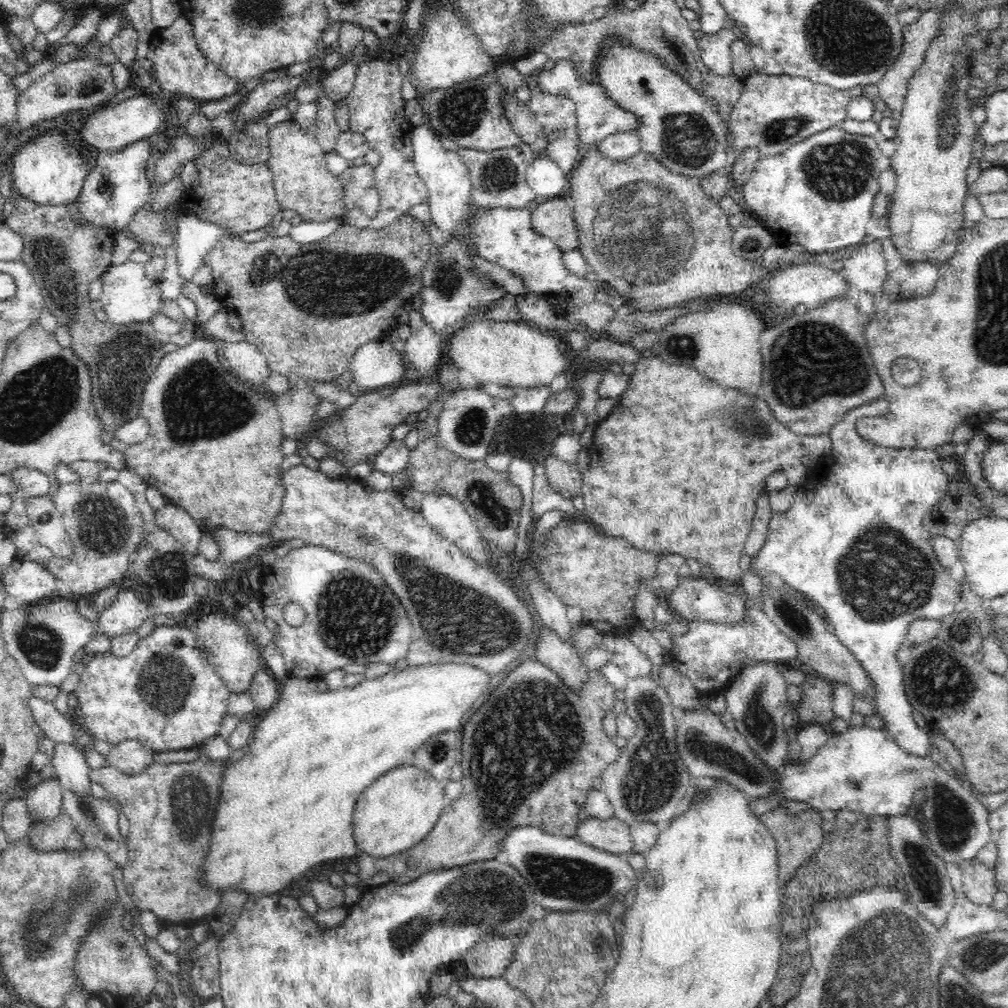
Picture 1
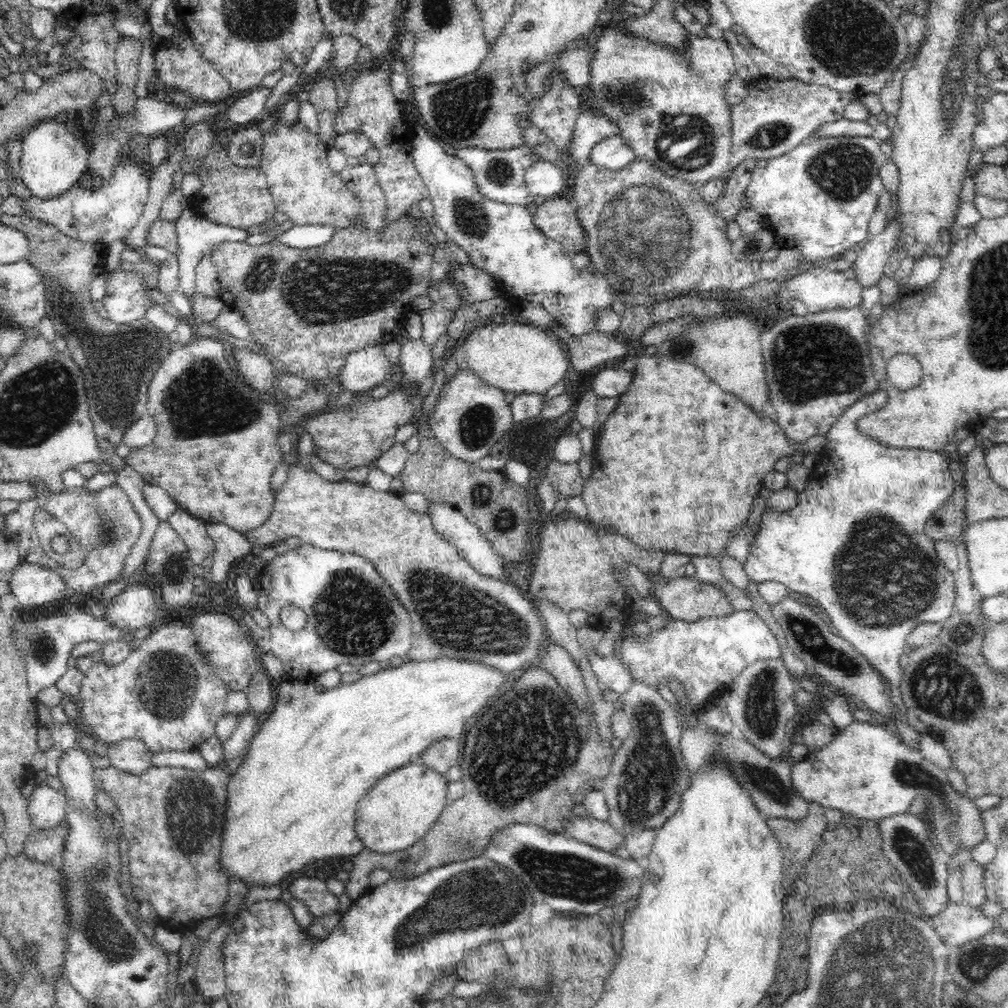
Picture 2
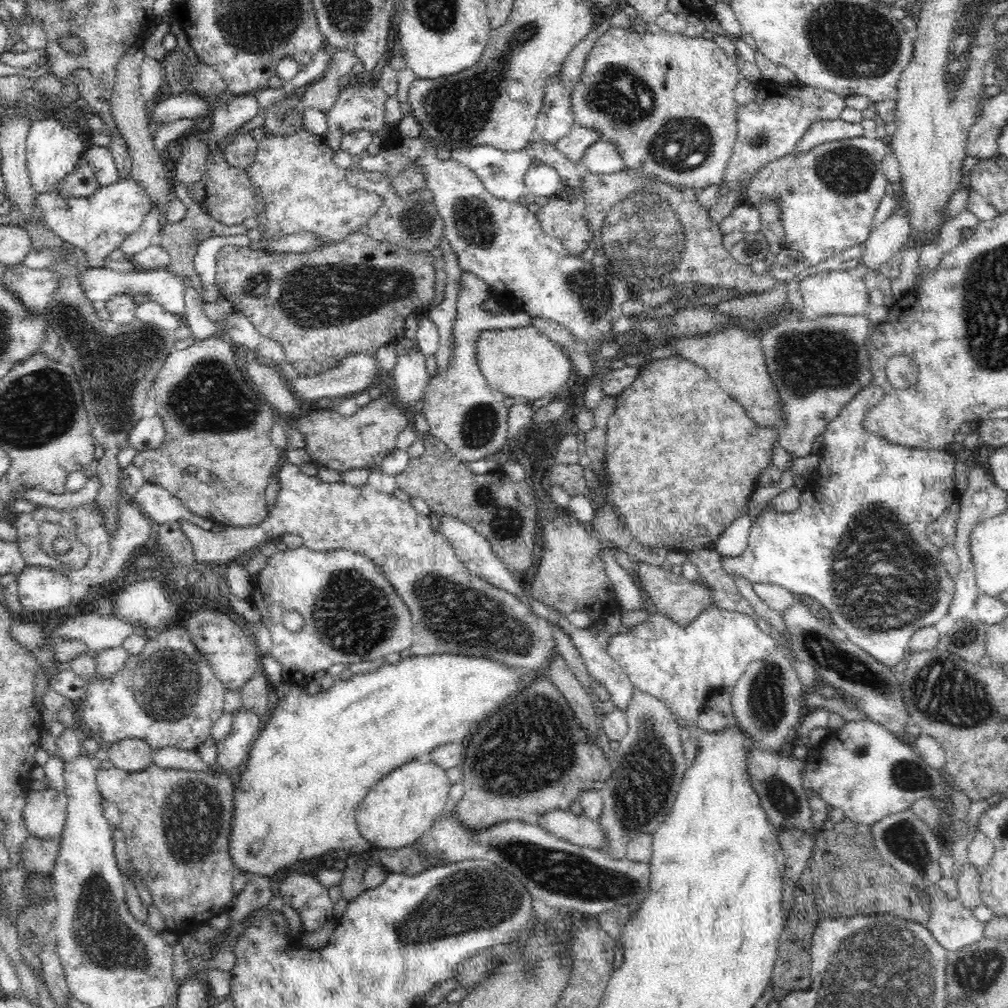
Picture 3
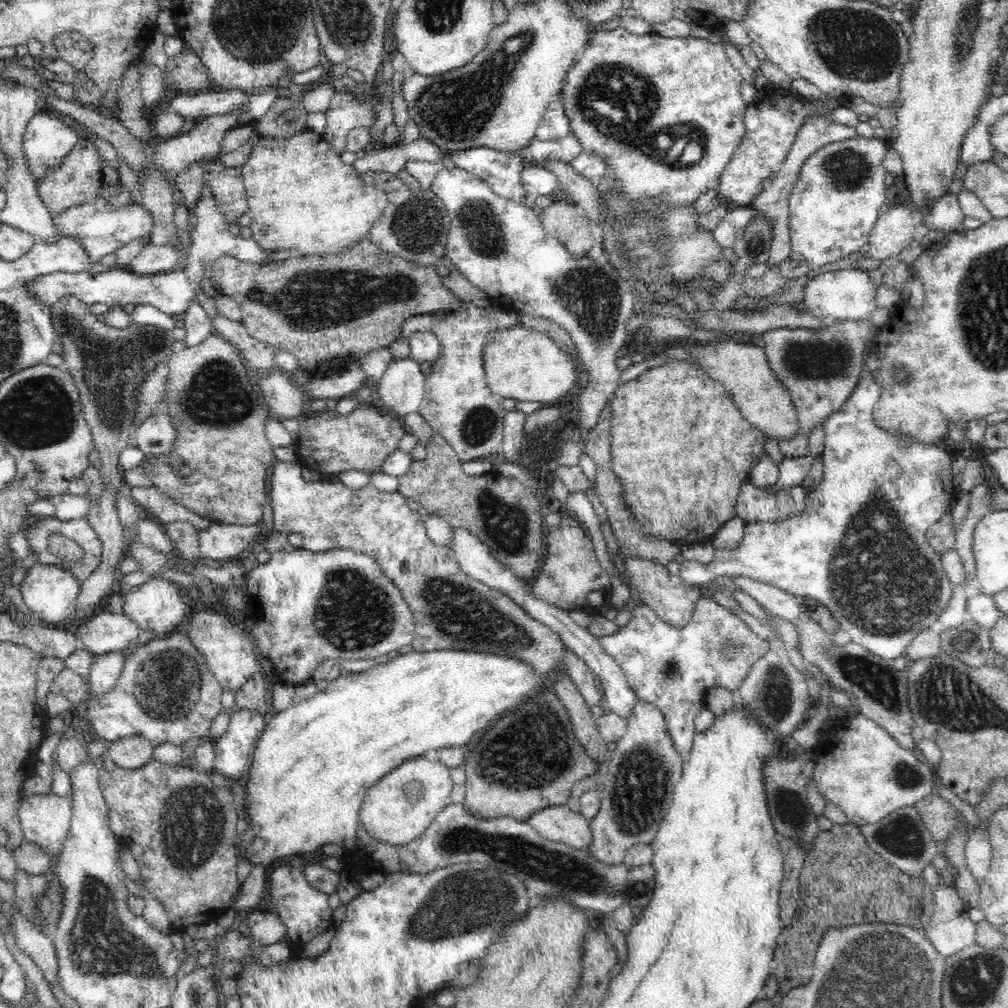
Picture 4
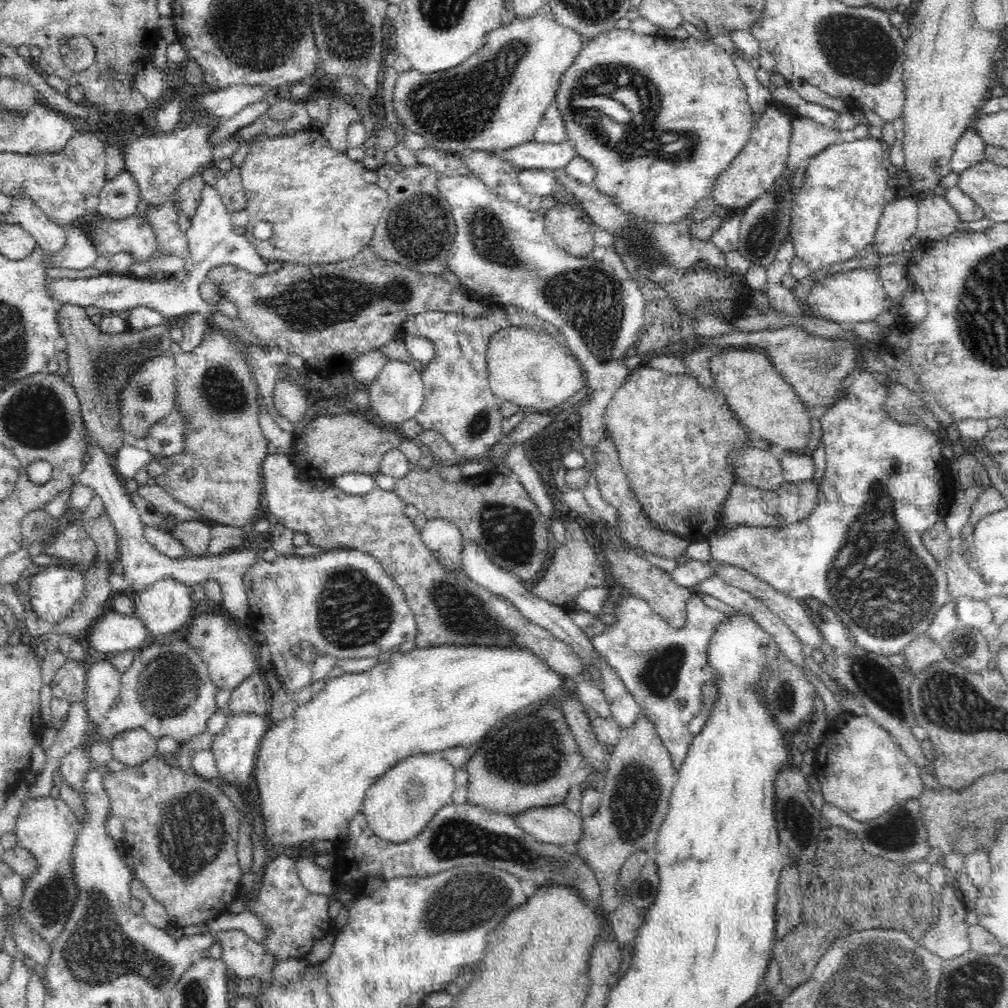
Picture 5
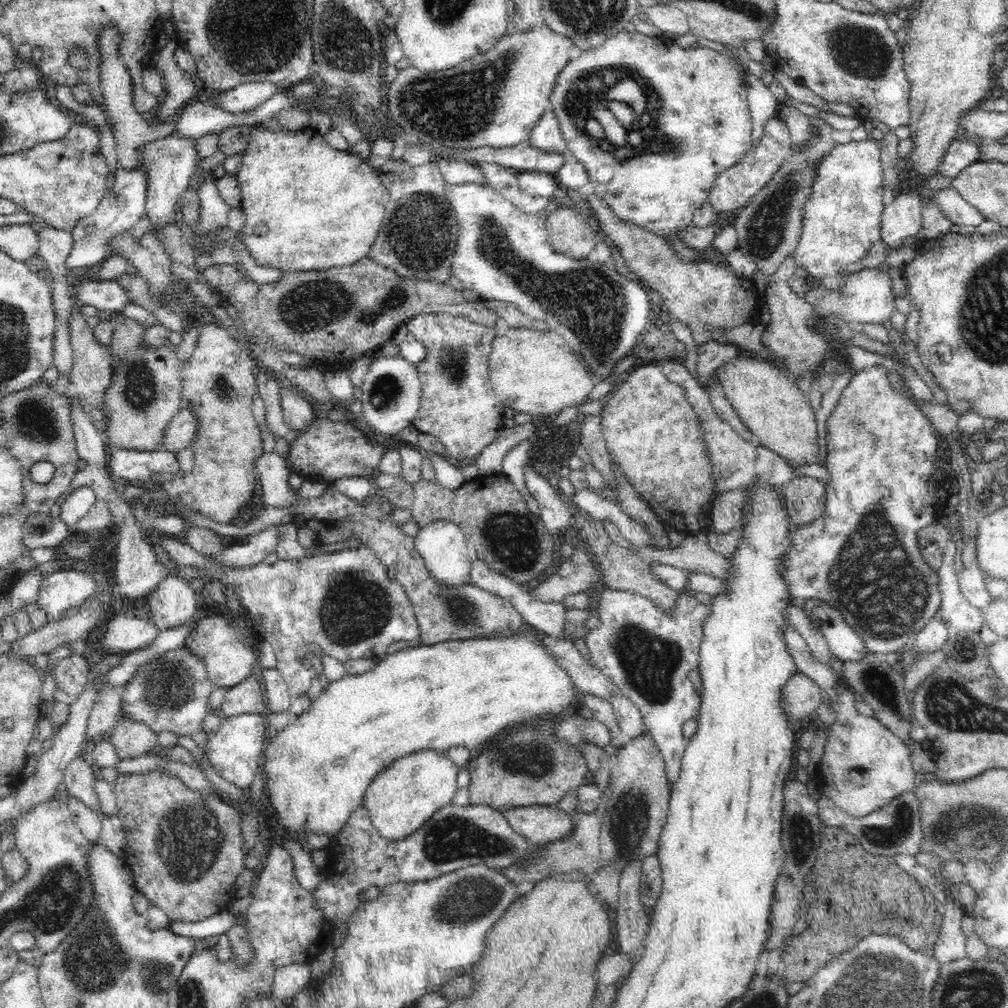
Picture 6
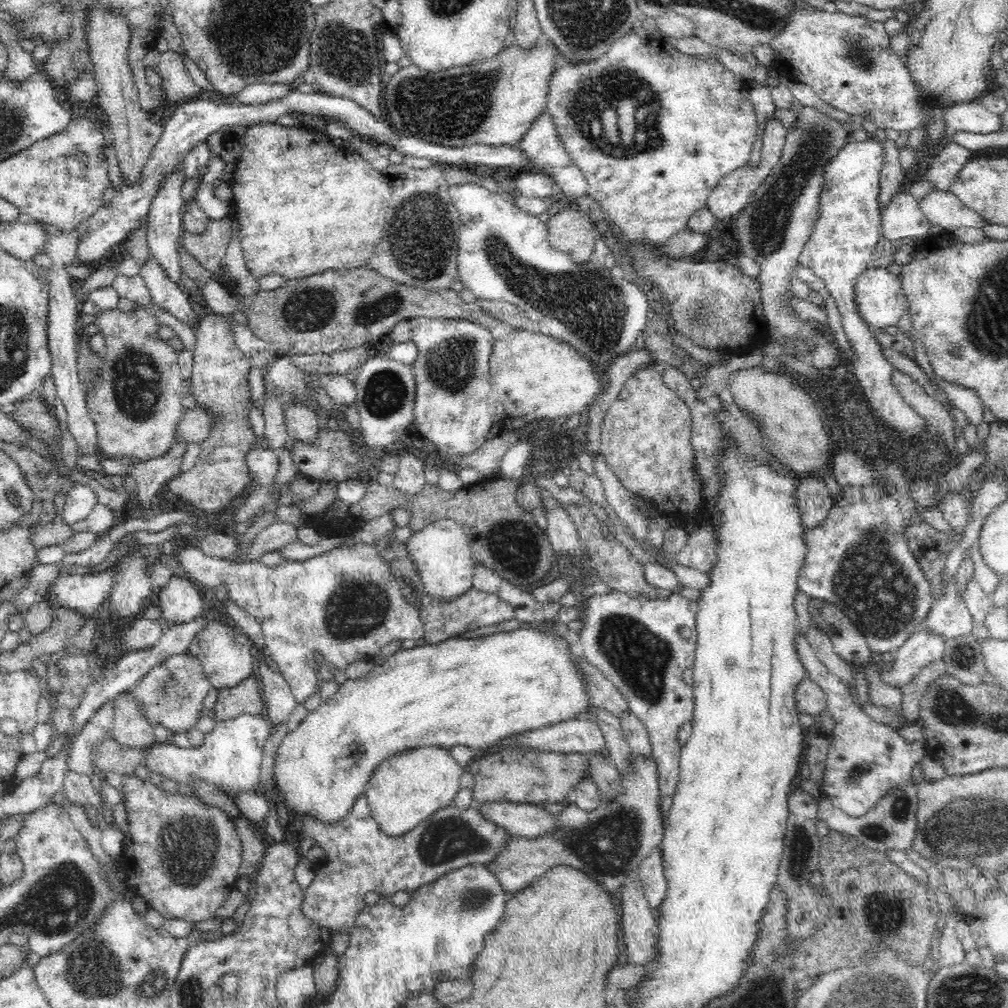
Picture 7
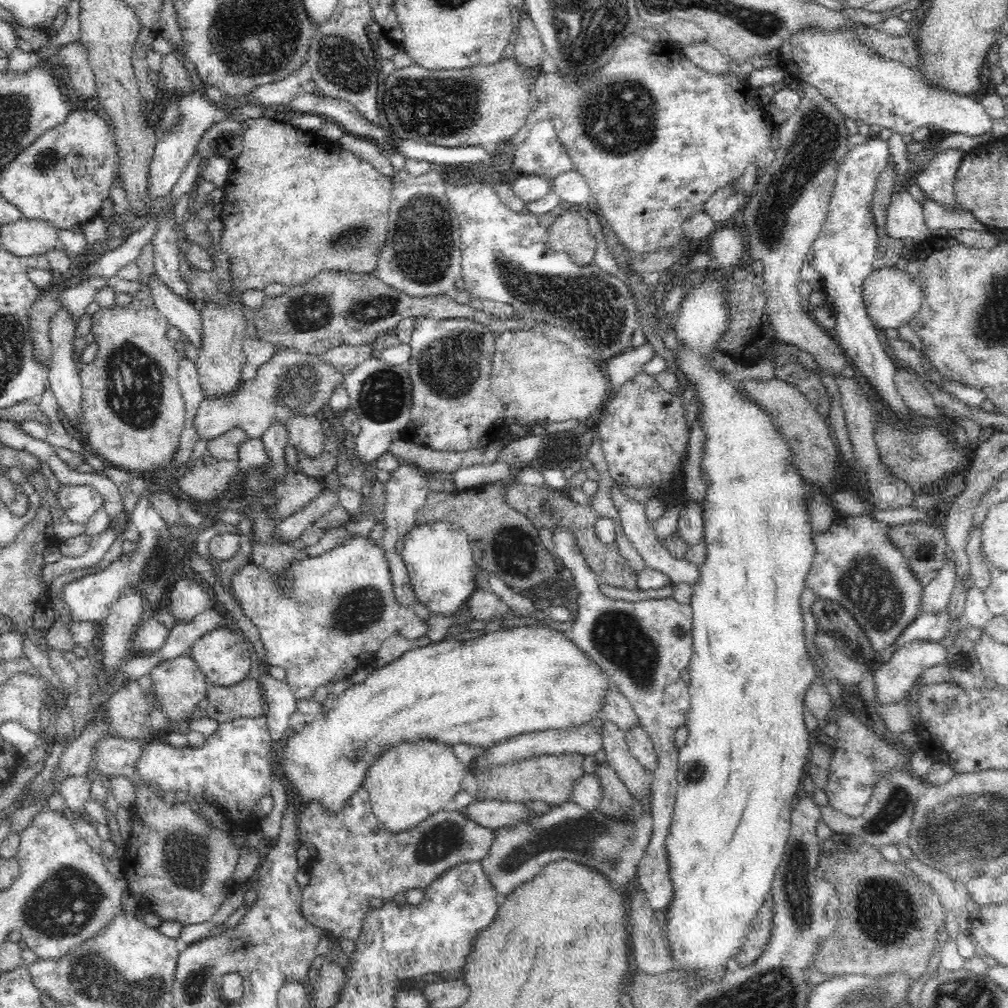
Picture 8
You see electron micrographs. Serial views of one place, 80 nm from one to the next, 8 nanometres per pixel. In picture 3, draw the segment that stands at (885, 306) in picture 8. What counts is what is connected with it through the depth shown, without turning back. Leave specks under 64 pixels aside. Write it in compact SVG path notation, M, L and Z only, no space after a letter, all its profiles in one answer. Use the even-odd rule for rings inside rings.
M833 270L808 275L799 282L804 300L803 319L820 319L822 316L863 316L871 308L868 279L864 273L852 270Z

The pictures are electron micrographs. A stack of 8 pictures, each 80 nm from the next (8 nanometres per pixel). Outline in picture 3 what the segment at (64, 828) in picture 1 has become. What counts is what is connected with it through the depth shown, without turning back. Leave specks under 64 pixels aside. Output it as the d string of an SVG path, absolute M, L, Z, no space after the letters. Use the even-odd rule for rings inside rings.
M29 837L22 846L21 862L28 872L51 872L60 852L61 839L42 841Z

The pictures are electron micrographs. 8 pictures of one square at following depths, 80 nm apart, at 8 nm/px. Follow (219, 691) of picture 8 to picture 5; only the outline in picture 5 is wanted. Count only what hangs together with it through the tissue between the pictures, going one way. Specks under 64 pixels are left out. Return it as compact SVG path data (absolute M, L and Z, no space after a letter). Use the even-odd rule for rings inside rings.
M251 674L234 690L231 690L230 700L225 712L228 714L254 712L266 716L268 704L266 704L264 677L259 674Z

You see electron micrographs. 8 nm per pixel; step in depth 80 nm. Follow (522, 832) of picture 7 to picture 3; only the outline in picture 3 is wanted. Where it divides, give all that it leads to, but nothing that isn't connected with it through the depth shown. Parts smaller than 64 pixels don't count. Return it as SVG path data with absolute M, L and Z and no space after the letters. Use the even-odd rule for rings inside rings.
M550 810L538 818L537 824L558 839L578 847L601 849L606 844L606 833L601 824L569 810Z

